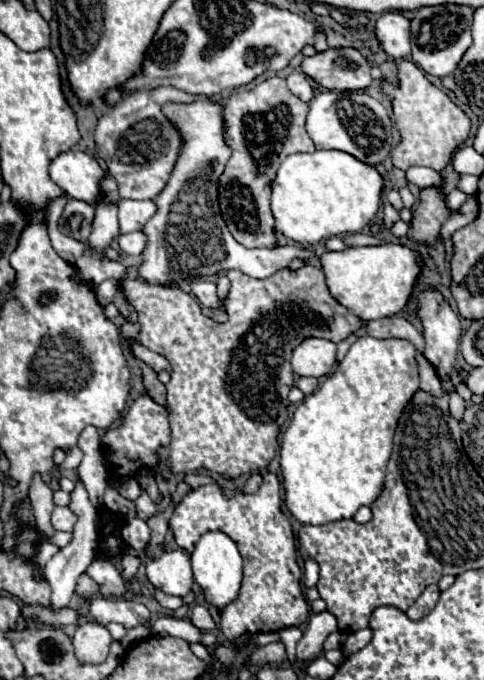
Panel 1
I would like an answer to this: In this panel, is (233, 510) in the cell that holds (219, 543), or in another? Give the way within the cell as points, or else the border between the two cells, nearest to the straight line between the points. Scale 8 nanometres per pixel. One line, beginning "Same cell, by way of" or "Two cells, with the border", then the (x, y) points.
Two cells, with the border (190, 554), (193, 552), (195, 543), (207, 531), (219, 530), (229, 535), (237, 544), (244, 563), (240, 591), (237, 595)

